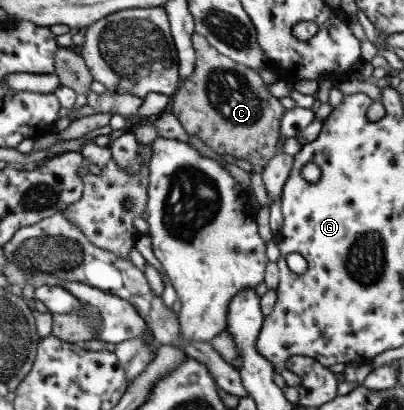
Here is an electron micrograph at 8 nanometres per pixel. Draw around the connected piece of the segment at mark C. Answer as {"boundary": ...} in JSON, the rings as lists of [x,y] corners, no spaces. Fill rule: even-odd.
{"boundary":[[[194,33],[191,38],[195,50],[194,72],[190,78],[179,82],[176,92],[171,97],[170,113],[181,126],[183,135],[202,140],[213,150],[229,160],[240,159],[262,168],[277,155],[277,142],[281,140],[281,121],[285,107],[273,96],[256,69],[238,64],[235,60],[220,54],[201,34]]]}

